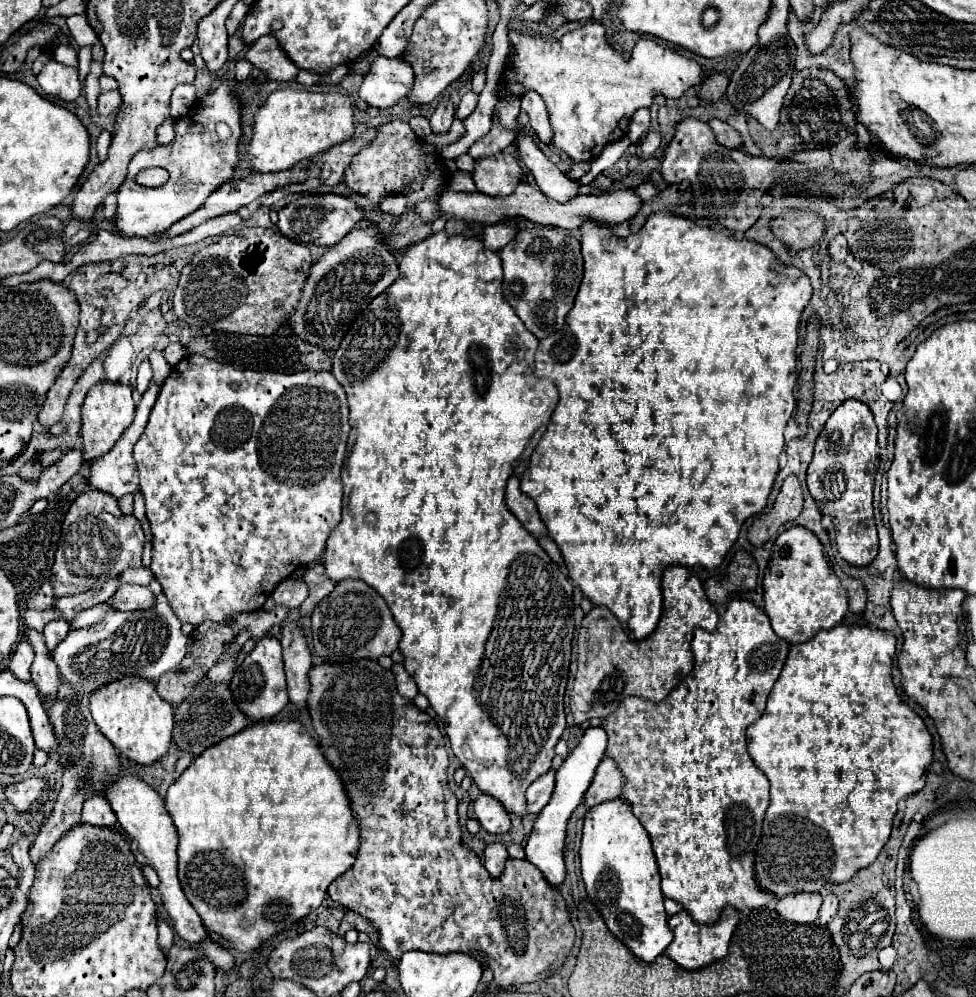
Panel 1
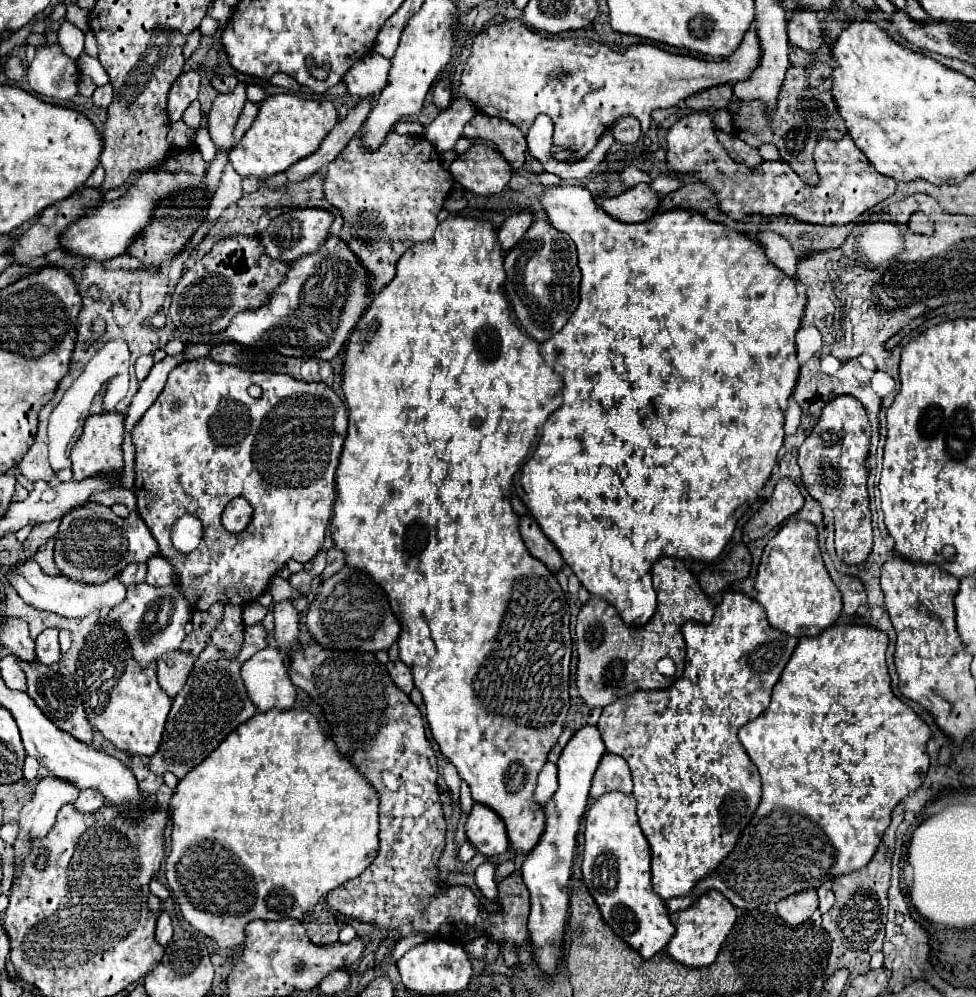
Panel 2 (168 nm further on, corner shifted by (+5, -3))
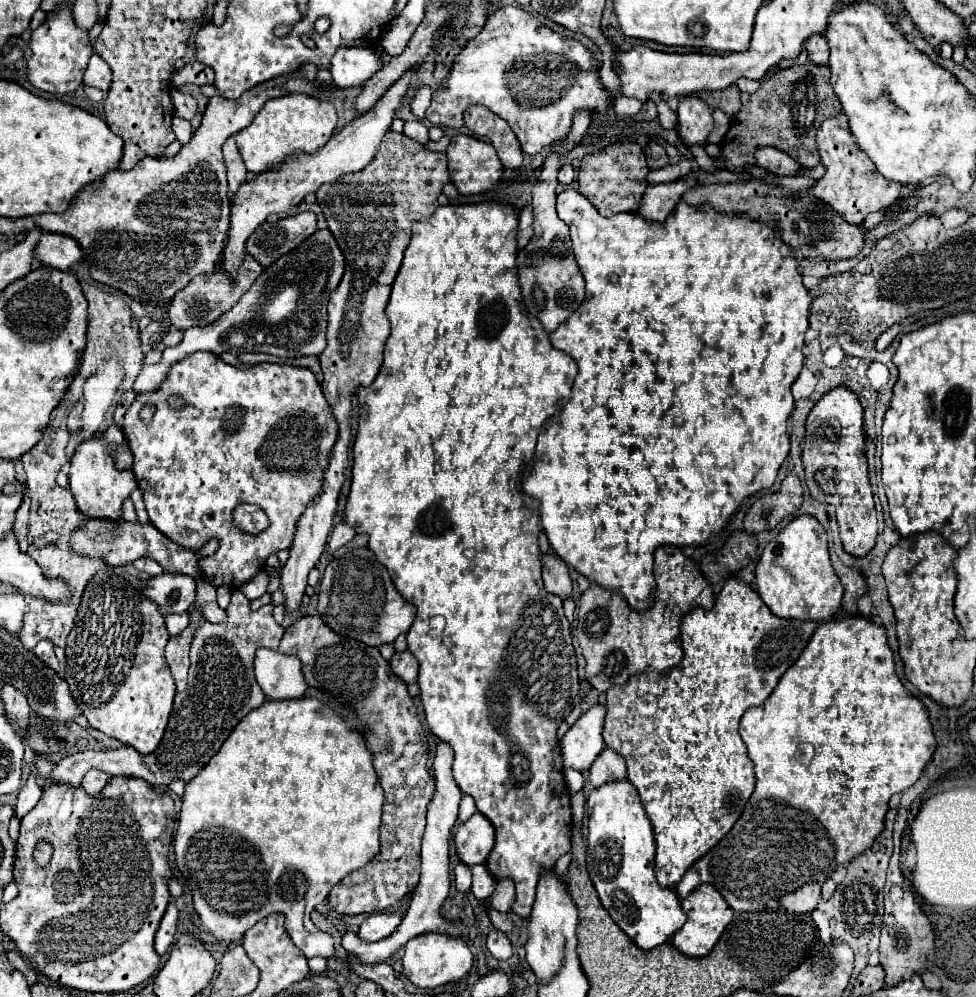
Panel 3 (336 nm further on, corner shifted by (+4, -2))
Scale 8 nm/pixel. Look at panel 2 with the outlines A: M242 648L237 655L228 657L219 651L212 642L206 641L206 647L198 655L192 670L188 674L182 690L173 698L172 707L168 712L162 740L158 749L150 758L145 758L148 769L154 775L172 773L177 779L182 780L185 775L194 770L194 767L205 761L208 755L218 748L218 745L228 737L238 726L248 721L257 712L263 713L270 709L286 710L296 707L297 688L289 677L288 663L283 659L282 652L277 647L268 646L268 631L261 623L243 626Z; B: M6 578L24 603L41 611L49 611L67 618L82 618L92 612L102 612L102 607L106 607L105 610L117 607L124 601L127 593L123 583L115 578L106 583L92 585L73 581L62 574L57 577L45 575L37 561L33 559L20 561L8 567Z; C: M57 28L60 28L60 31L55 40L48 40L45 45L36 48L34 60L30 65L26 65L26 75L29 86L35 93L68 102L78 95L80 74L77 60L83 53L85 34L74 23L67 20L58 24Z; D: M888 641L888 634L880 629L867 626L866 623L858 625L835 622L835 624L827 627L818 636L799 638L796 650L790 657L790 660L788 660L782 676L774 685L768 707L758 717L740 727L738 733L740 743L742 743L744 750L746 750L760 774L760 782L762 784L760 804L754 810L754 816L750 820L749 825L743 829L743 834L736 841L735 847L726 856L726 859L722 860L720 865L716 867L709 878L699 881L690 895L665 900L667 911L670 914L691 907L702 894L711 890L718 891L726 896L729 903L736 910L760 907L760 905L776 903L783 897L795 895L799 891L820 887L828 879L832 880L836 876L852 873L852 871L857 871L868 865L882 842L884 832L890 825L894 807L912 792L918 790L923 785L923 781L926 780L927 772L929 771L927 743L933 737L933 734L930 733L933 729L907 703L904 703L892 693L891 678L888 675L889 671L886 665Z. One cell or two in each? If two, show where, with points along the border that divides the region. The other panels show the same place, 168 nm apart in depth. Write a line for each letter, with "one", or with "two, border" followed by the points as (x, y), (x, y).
A: two, border (269, 646), (258, 650), (240, 668), (241, 679), (247, 695), (257, 711)
B: one
C: two, border (55, 40), (71, 58), (76, 60)
D: one

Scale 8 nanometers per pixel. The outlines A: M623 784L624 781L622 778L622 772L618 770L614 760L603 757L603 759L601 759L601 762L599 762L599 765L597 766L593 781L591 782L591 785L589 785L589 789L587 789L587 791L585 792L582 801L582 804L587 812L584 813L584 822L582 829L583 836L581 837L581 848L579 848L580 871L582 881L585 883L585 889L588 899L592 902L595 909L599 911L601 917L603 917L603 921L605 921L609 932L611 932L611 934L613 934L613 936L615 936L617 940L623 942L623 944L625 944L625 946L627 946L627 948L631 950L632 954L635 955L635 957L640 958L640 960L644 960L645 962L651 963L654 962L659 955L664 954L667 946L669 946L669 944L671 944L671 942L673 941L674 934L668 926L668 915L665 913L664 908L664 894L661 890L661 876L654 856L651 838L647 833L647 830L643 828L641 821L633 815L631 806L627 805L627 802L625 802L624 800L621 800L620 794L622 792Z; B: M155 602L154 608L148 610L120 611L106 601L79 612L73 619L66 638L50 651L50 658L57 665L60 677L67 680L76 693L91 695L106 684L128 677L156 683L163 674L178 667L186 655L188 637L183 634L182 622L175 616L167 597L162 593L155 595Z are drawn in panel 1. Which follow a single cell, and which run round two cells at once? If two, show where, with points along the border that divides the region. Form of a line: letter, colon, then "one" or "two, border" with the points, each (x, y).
A: two, border (619, 797), (601, 801), (587, 811)
B: two, border (116, 610), (108, 611), (91, 625), (72, 627), (70, 629)

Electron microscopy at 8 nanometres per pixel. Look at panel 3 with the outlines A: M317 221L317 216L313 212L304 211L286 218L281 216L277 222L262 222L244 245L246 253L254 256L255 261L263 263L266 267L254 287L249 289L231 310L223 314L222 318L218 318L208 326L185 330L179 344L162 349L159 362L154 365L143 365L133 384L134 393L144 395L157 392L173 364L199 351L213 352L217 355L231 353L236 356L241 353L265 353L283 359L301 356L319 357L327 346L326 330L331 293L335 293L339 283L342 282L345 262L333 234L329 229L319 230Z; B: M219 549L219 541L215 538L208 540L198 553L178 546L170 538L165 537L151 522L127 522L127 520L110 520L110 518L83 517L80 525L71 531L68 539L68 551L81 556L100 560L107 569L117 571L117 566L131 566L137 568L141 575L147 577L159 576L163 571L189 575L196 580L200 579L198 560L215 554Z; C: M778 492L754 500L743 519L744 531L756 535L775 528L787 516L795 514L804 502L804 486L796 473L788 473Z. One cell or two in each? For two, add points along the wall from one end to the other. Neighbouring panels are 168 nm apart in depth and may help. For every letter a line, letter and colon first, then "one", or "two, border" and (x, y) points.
A: two, border (317, 228), (293, 249), (283, 253), (266, 267)
B: two, border (131, 565), (138, 557), (146, 557), (157, 562), (164, 570)
C: one

